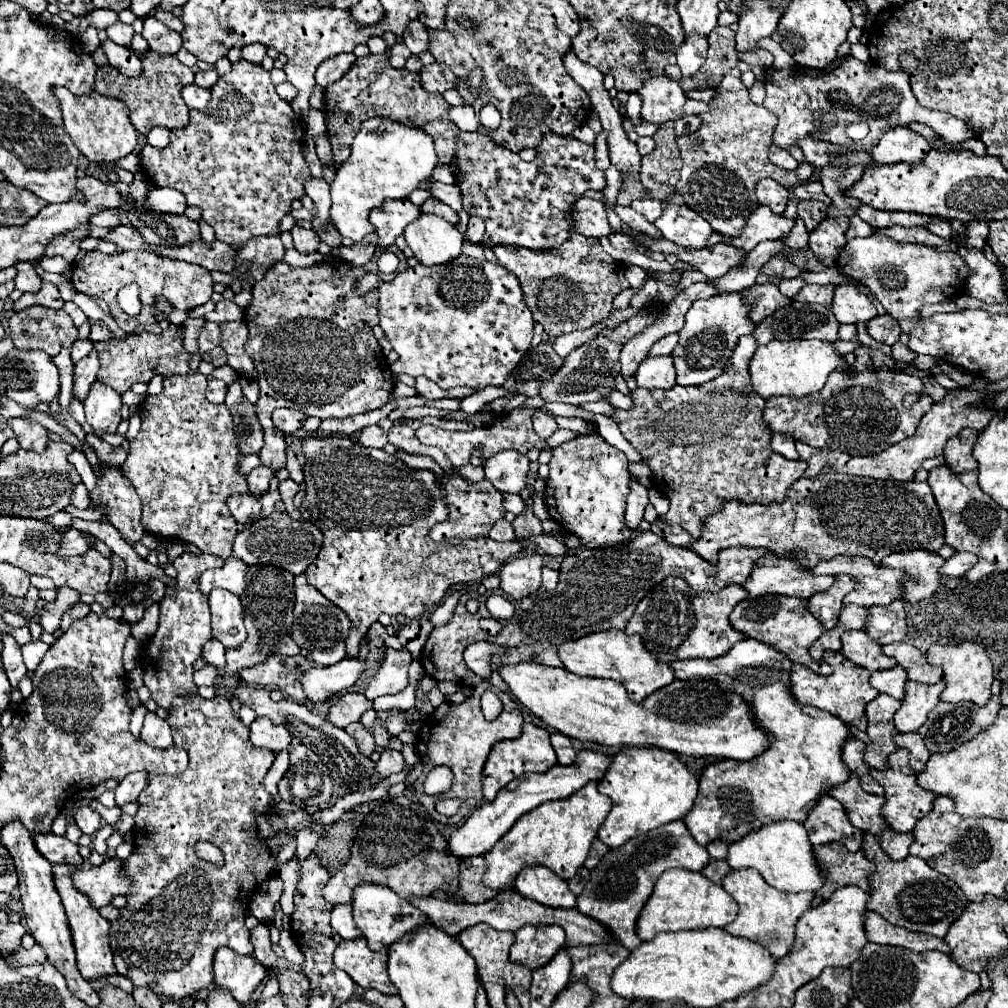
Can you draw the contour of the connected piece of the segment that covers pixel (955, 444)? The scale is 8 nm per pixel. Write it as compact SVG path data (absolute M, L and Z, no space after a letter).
M963 429L959 435L955 435L947 445L945 445L945 463L955 471L955 473L965 473L977 469L977 459L973 457L973 443L977 441L979 431L973 429Z

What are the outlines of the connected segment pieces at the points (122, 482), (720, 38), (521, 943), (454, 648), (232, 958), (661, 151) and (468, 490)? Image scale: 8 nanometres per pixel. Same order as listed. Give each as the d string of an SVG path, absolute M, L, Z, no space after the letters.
M103 465L103 479L97 481L91 501L95 505L109 505L109 521L117 531L121 531L129 545L143 537L145 529L141 527L141 501L119 469L107 469Z
M717 27L717 31L709 35L709 57L705 65L701 71L697 71L697 75L693 75L693 79L683 79L681 87L685 91L717 87L723 75L733 69L735 63L735 33L729 27Z
M525 925L515 931L515 943L511 945L511 961L519 961L529 969L537 969L551 961L551 957L565 945L565 931L557 925L538 926Z
M469 595L461 597L459 599L459 605L451 617L451 621L447 625L441 625L441 627L435 627L433 633L429 635L425 647L423 647L423 653L421 653L421 665L425 667L425 673L437 681L455 681L459 685L469 685L469 687L475 687L481 683L481 677L475 677L473 671L467 669L465 661L463 661L463 651L469 643L475 643L475 641L485 641L485 631L479 627L479 619L481 617L489 617L489 611L485 607L485 603L481 603L479 611L477 613L469 613L465 609L465 603L467 603Z
M229 947L217 949L213 971L215 985L229 989L241 1005L251 1001L251 993L265 979L265 967L253 955L239 955Z
M691 115L687 119L677 119L675 123L665 123L653 135L657 149L643 157L641 161L641 183L649 195L649 199L665 201L675 193L675 185L679 181L681 159L677 149L679 135L691 135L701 127L701 119Z
M447 473L447 475L437 475L439 487L445 491L445 503L449 509L449 515L445 521L437 523L431 529L431 539L433 541L459 541L465 543L475 537L487 537L491 527L505 517L505 507L503 507L503 493L497 491L487 479L479 483L467 481L459 473Z

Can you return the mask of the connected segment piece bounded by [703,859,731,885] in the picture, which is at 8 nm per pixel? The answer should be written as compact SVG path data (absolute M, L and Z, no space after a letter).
M711 859L711 861L709 861L709 865L703 869L703 875L705 875L705 877L709 877L711 881L715 881L717 885L721 885L723 877L725 877L729 871L731 871L731 869L727 867L727 863L725 863L725 861L715 861L715 859Z

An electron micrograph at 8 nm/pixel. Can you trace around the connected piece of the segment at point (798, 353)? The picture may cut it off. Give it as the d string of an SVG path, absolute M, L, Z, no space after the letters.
M771 341L761 345L749 365L753 391L761 395L765 401L777 395L805 397L817 393L825 387L825 381L831 371L839 365L839 353L835 353L833 345L821 341Z

